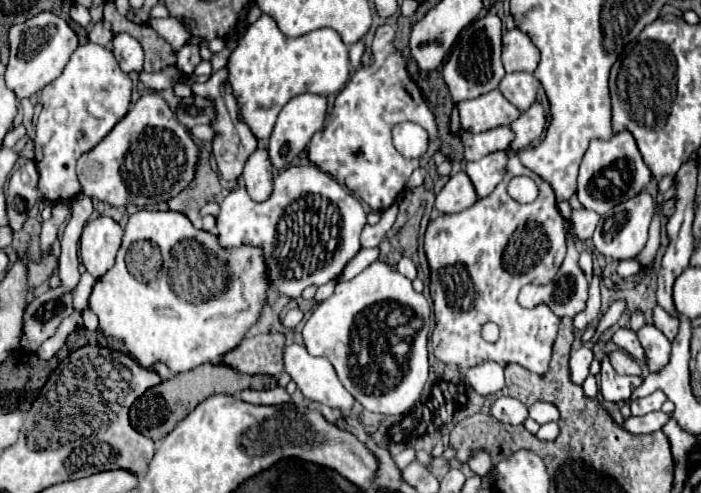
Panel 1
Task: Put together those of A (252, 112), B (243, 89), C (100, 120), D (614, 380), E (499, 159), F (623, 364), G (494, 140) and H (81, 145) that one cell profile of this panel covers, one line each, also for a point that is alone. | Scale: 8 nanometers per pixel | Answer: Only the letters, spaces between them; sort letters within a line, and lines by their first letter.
A B
C H
D
E
F
G

